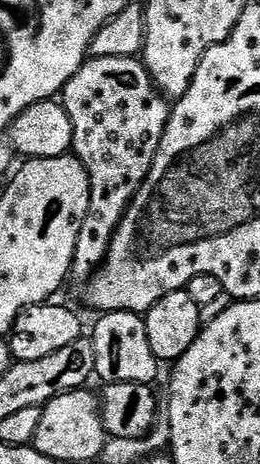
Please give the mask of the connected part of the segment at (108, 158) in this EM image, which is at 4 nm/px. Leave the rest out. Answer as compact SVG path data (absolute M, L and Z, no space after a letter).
M93 57L86 60L85 65L79 67L77 74L61 90L59 100L71 119L72 156L83 163L89 176L89 206L83 219L83 227L79 227L79 239L75 243L71 270L72 280L85 283L93 276L97 267L105 262L123 215L151 171L151 163L159 151L159 143L169 122L171 105L137 57Z

